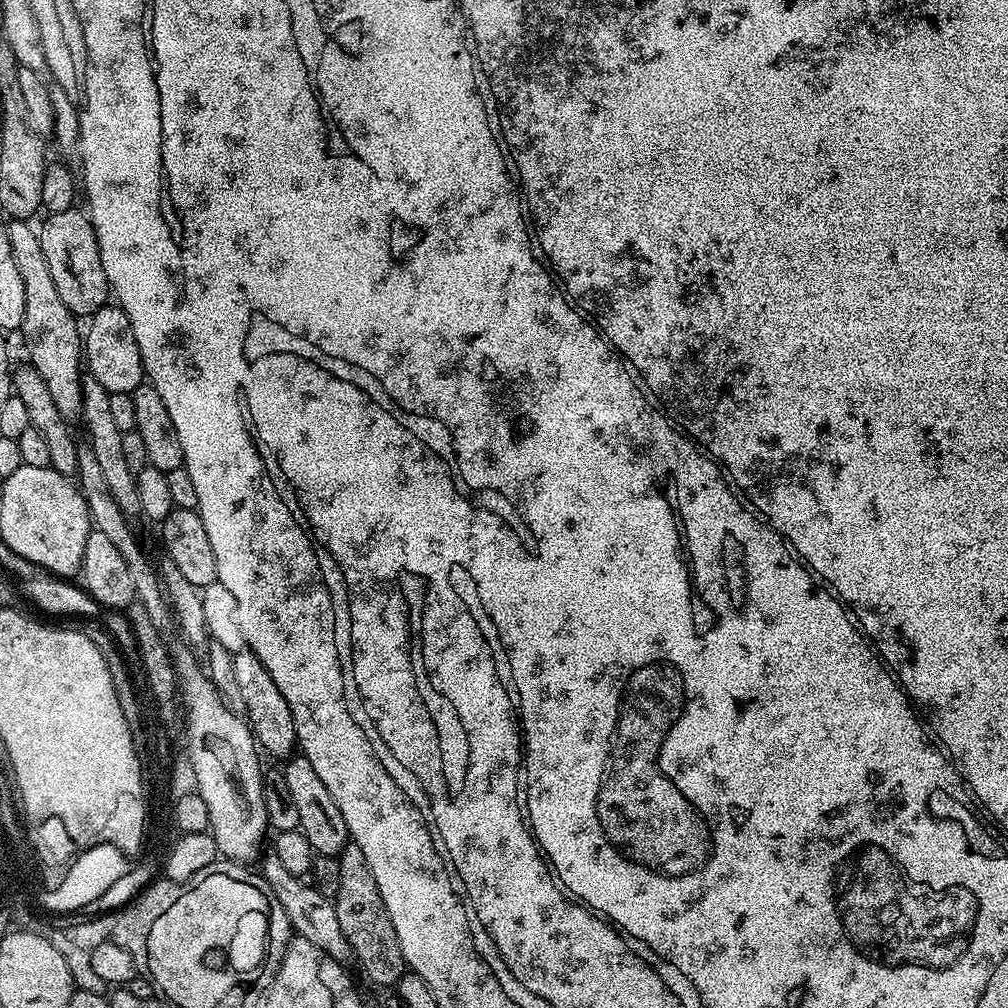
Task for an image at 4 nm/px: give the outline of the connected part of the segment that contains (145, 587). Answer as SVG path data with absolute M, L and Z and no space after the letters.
M88 443L80 444L78 450L78 466L80 469L75 474L78 481L80 493L84 495L84 501L88 507L88 513L92 519L93 529L102 534L106 534L106 538L110 538L110 542L114 542L122 553L122 558L126 561L126 566L130 569L130 575L134 581L134 590L136 591L136 599L143 602L146 610L150 613L150 619L153 620L154 626L158 626L161 633L167 633L168 627L171 629L174 624L173 615L170 609L168 599L157 569L154 564L148 561L148 556L144 553L142 545L136 541L136 536L132 533L129 517L118 506L118 502L114 502L114 494L110 494L110 486L106 482L102 469L98 467L98 461L94 459L94 450Z

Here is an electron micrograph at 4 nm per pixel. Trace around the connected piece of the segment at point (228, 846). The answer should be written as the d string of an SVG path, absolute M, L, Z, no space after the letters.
M180 646L174 652L182 708L184 700L188 711L188 760L196 779L194 791L206 802L206 810L210 810L208 827L217 853L233 862L255 861L265 847L264 832L269 831L266 802L262 796L265 774L265 769L260 768L262 752L247 719L226 706L205 665L201 661L199 664L196 656L197 653L187 646Z

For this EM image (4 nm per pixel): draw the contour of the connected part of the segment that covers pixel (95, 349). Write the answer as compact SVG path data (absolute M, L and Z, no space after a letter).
M119 306L99 308L87 321L82 336L82 352L86 357L87 375L98 378L107 392L132 392L139 384L145 383L144 363L134 342L134 330L130 318Z

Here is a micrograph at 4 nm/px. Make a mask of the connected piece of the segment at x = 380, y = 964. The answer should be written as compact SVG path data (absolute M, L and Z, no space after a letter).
M349 842L338 859L340 873L338 890L334 897L338 926L342 926L342 934L346 934L346 942L350 942L354 964L364 971L365 978L370 983L377 984L377 989L391 989L404 977L406 965L398 934L394 934L394 922L390 922L390 914L386 910L386 902L382 902L382 894L378 894L378 882L374 882L374 874L370 874L366 854L362 854L358 845Z

